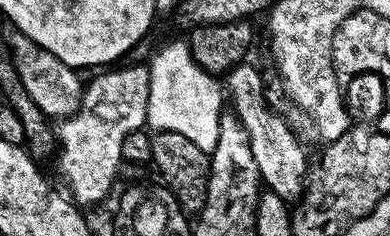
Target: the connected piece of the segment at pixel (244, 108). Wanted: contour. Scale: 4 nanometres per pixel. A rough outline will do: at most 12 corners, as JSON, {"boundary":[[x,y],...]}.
{"boundary":[[251,61],[226,73],[262,186],[298,200],[309,179],[304,144],[271,112]]}

